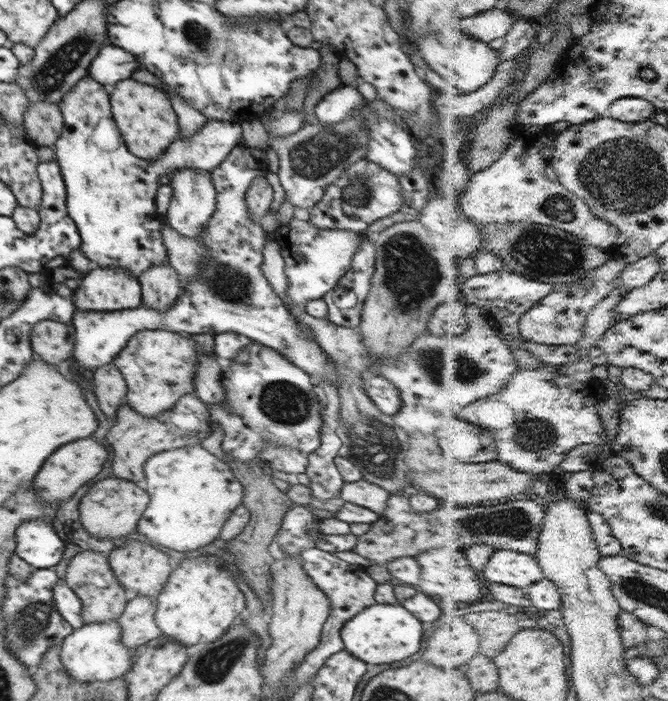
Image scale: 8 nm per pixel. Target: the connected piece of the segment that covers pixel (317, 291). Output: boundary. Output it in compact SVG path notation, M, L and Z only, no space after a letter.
M292 219L280 225L276 233L282 235L281 255L284 259L284 273L288 277L288 288L286 295L290 299L290 307L306 308L306 303L312 299L322 299L326 293L331 293L338 281L350 270L351 262L356 250L364 242L364 232L354 232L351 230L322 229L312 225L310 221Z

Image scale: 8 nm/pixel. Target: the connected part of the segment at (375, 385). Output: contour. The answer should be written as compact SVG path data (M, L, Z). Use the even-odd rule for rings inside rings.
M363 377L361 388L366 396L376 404L380 412L394 416L402 409L398 390L384 377Z

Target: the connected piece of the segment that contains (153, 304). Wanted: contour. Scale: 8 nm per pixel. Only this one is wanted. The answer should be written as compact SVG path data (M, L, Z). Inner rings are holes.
M170 264L150 266L144 270L138 280L141 286L142 304L146 308L164 312L170 310L176 298L182 294L180 276Z

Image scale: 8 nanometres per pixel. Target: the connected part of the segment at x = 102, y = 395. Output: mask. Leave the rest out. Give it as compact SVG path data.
M111 363L96 369L93 377L92 394L96 396L100 410L108 418L116 419L117 410L125 402L124 399L127 394L124 376Z

